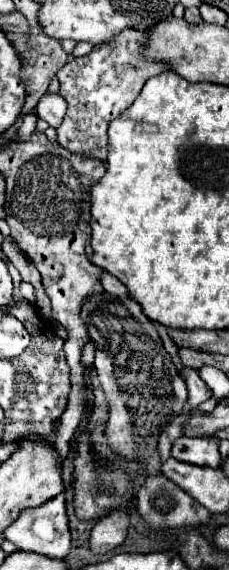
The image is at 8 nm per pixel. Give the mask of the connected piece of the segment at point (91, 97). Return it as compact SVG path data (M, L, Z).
M124 28L114 42L94 46L90 54L82 58L70 60L56 76L60 80L60 96L68 102L66 116L62 124L56 128L58 144L76 154L88 154L104 160L108 154L108 124L116 116L120 116L132 102L134 96L140 94L144 82L164 70L166 64L148 62L142 58L144 38L140 30Z

